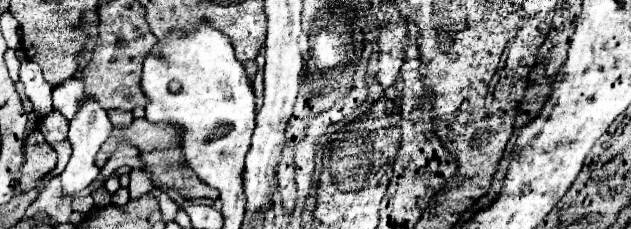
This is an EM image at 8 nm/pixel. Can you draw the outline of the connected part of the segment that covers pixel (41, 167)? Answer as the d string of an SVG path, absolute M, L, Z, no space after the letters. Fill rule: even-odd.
M34 130L30 132L26 140L26 162L22 168L20 186L22 190L32 190L36 182L46 176L56 166L56 152L54 148L44 140L44 136Z

